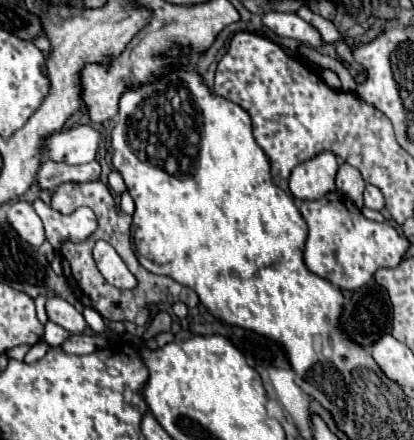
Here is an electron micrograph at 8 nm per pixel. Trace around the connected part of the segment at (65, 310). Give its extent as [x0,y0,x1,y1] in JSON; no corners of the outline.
[46,298,86,334]

